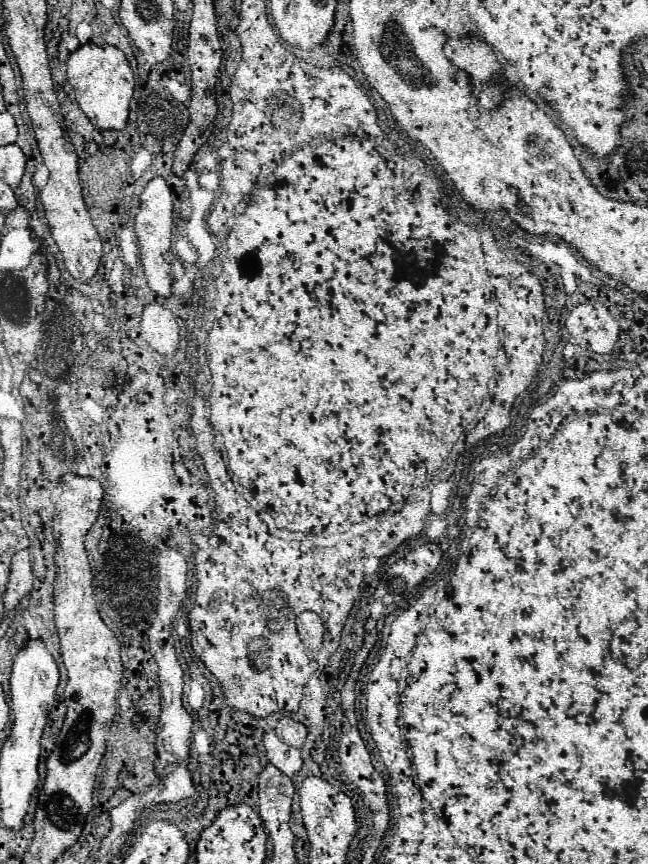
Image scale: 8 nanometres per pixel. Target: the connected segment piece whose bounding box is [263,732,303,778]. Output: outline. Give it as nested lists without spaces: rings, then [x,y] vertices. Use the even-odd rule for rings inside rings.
[[[273,732],[265,734],[263,744],[265,744],[265,754],[267,754],[269,762],[273,766],[277,766],[283,774],[293,778],[301,770],[303,760],[301,760],[301,752],[297,748],[291,748],[291,746],[283,744]]]

